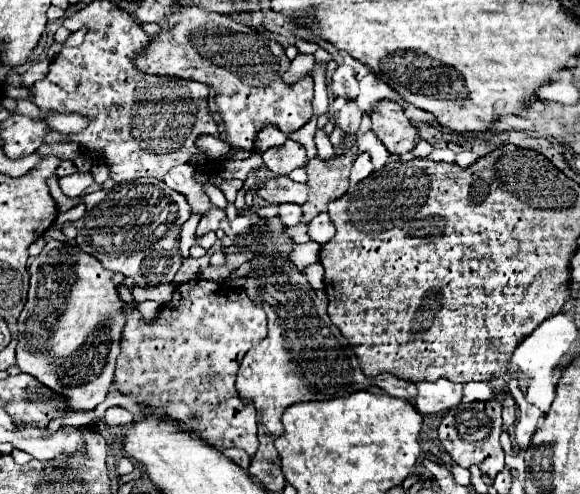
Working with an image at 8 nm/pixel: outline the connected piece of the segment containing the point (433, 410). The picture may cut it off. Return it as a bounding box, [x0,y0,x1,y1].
[414,378,462,414]

